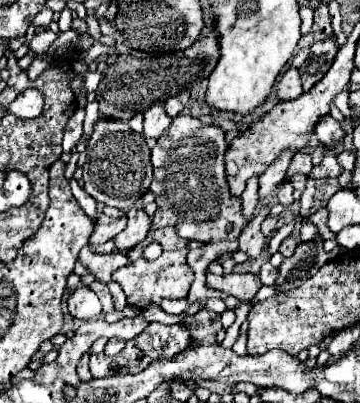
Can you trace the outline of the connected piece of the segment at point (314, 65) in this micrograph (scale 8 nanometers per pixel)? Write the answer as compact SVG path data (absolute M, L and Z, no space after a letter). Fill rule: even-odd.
M328 37L324 41L318 41L318 43L314 43L310 47L310 55L302 63L302 67L300 67L304 91L312 89L326 75L326 71L334 63L336 53L338 53L338 45L336 45L336 39L334 37Z

